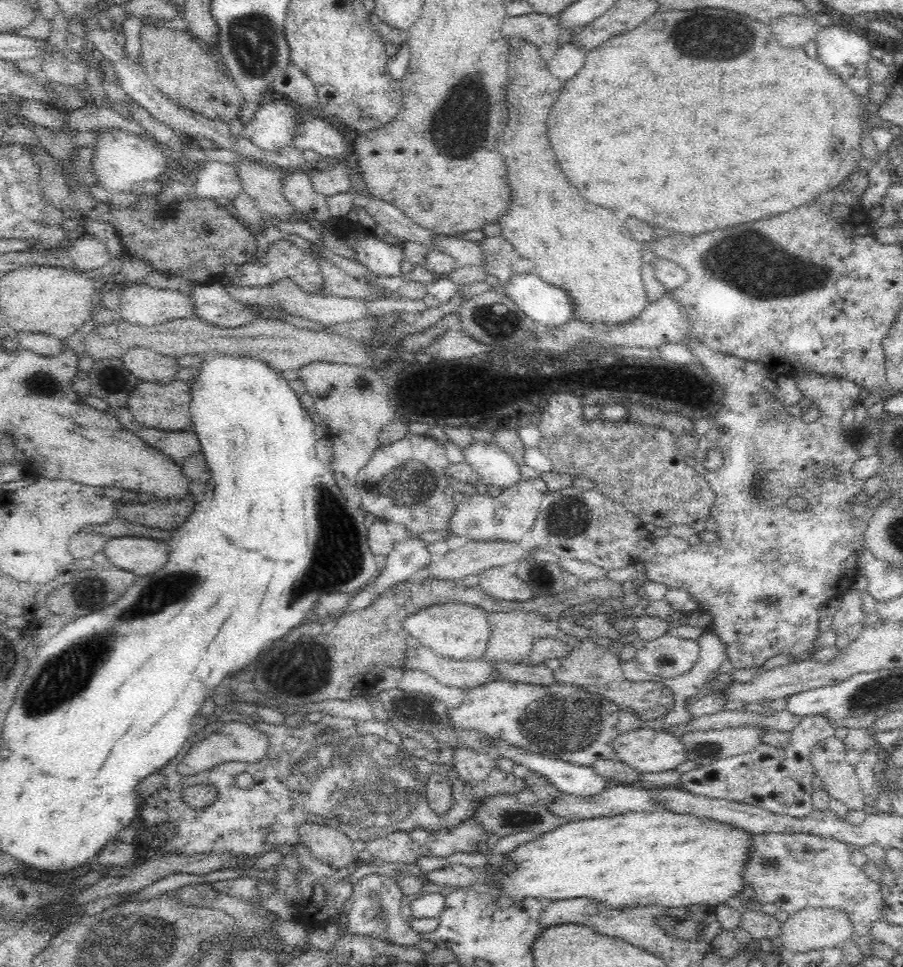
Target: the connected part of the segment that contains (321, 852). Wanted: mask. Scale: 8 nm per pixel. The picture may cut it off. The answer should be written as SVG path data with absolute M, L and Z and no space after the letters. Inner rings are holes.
M317 823L300 826L301 844L308 847L312 856L328 863L332 868L342 868L358 863L352 848L353 841L340 830Z

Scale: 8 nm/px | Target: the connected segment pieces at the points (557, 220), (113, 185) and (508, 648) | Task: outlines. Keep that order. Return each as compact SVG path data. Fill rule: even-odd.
M514 37L509 42L508 82L505 99L508 102L508 124L496 148L508 166L508 185L510 185L511 202L509 210L496 222L500 236L512 244L517 258L526 258L535 263L534 274L551 286L568 291L572 301L571 319L578 319L593 325L621 325L633 321L650 304L642 280L642 259L645 244L637 242L625 228L612 210L602 206L588 204L574 186L564 178L560 166L554 158L546 136L546 118L552 104L558 100L560 90L564 88L560 79L548 72L544 59L538 53L539 48L528 41Z
M102 128L99 136L90 145L95 149L91 158L91 173L96 178L97 185L102 186L110 199L115 199L118 193L132 192L132 187L140 182L155 181L169 171L171 163L162 155L158 146L130 132L116 128Z
M534 611L493 612L488 613L487 619L490 625L490 638L488 638L482 657L492 662L516 663L526 661L526 657L530 654L534 642L539 638L561 638L570 649L579 647L579 644L583 641L578 636L563 633L558 626L558 622L554 622L545 615Z

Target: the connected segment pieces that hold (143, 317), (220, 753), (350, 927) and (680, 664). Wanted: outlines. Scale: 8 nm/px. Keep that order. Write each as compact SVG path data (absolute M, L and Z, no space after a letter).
M132 283L122 289L117 312L130 324L154 326L195 315L190 294Z
M226 722L216 732L209 734L190 748L190 752L179 762L178 773L192 776L224 762L256 763L266 756L268 750L269 740L266 734L250 728L242 722Z
M381 872L367 874L358 879L353 884L352 903L343 934L372 936L400 946L415 945L420 940L421 932L412 929L408 925L410 921L400 914L400 900L403 895L396 881Z
M664 635L636 644L634 661L640 671L659 678L677 678L687 673L700 658L696 639Z

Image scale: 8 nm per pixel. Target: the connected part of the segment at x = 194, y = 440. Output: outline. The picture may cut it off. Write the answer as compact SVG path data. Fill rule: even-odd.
M142 427L137 435L144 443L168 455L176 464L185 460L196 451L200 451L198 437L193 431L166 431Z

